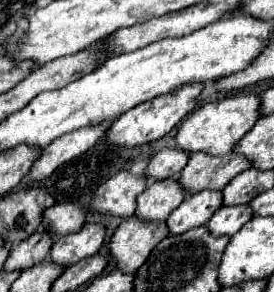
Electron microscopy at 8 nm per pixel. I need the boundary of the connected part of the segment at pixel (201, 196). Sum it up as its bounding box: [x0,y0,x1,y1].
[166,193,222,235]

